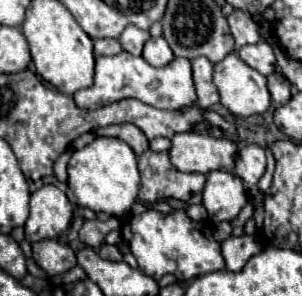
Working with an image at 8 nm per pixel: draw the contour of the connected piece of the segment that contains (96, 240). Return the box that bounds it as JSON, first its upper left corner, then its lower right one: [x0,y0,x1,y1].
[79,218,121,248]

